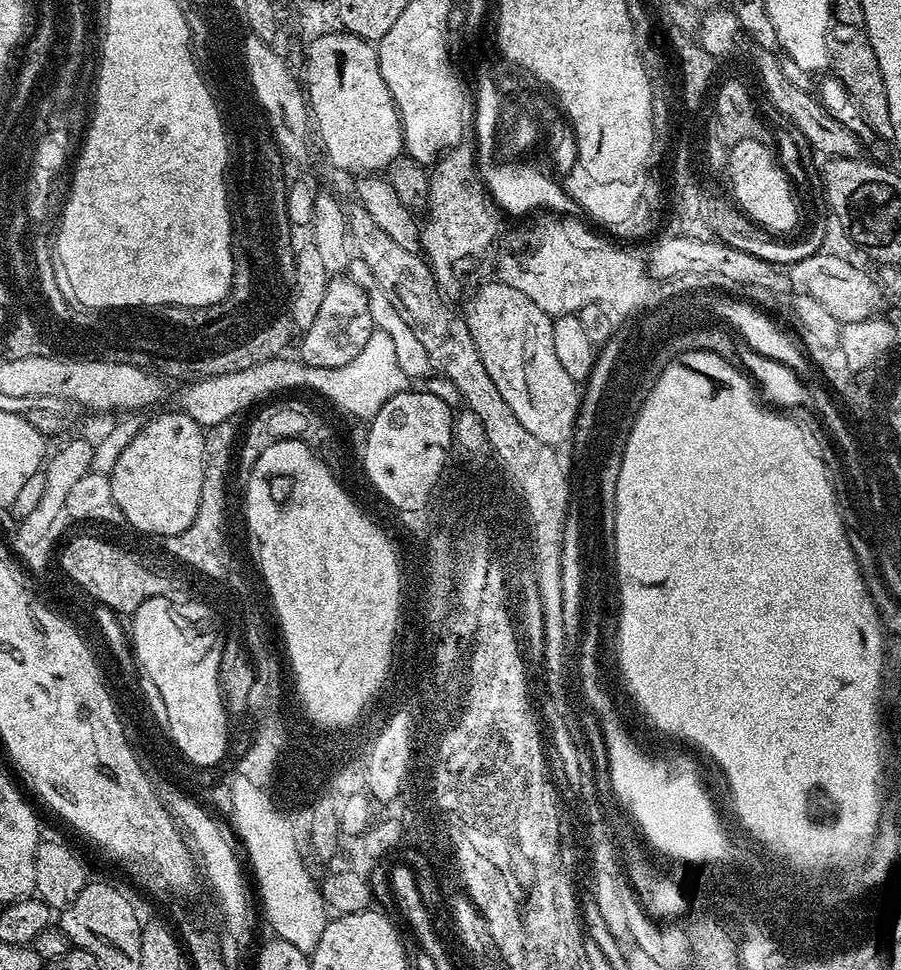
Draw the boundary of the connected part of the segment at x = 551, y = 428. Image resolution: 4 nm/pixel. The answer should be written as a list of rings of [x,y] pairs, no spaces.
[[[503,282],[484,284],[468,300],[462,309],[464,324],[470,330],[470,338],[474,338],[474,346],[478,346],[478,354],[490,378],[494,378],[494,386],[506,398],[506,406],[514,410],[514,418],[538,438],[538,442],[547,439],[563,439],[569,426],[575,426],[580,417],[581,389],[578,381],[566,374],[562,362],[558,362],[558,354],[554,351],[553,317],[548,316],[541,308],[534,306],[526,294],[514,290],[514,286]]]

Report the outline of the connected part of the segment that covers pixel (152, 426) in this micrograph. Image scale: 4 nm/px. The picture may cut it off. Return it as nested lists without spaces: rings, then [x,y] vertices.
[[[183,410],[176,412],[160,412],[157,416],[148,416],[143,426],[134,434],[130,446],[122,450],[118,462],[114,462],[114,470],[110,477],[113,488],[113,502],[117,513],[132,528],[145,532],[148,536],[165,538],[168,535],[182,534],[198,513],[199,499],[204,496],[202,478],[204,470],[204,454],[201,449],[200,424]]]

